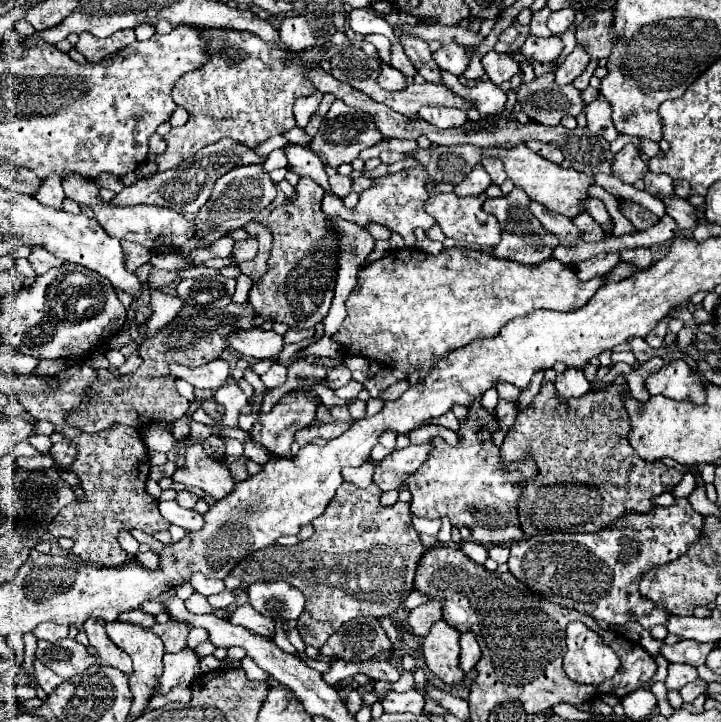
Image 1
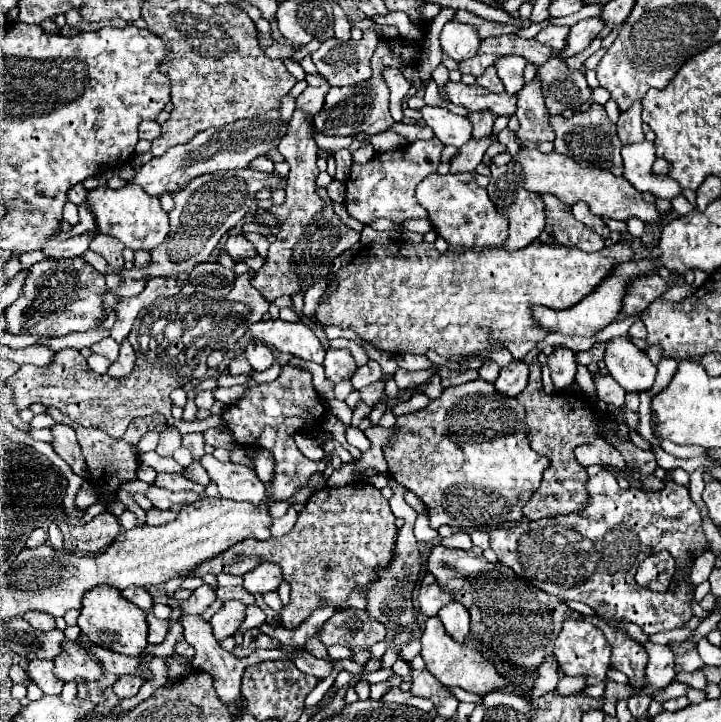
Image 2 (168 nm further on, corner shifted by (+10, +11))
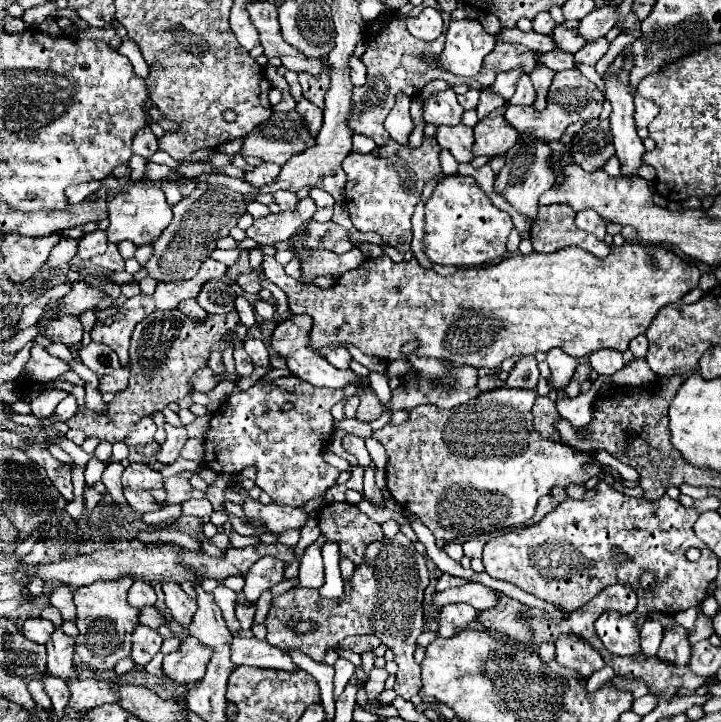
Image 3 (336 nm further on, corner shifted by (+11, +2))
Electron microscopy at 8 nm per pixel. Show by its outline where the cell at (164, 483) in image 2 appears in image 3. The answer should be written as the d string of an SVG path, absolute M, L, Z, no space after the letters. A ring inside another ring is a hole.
M131 462L123 472L123 484L131 490L153 490L163 488L163 476L157 470L151 470L149 464Z

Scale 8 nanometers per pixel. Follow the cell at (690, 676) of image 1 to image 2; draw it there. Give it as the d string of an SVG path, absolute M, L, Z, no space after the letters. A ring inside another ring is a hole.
M690 651L690 653L686 653L686 655L682 655L682 657L676 657L676 671L678 673L682 673L682 671L696 671L696 669L700 669L704 663L702 663L702 659L698 657L698 651Z

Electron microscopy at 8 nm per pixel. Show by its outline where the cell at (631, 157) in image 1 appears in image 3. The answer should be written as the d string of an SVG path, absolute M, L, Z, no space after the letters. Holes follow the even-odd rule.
M635 96L635 124L637 124L637 128L649 126L649 122L655 118L657 112L659 112L659 106L655 102Z

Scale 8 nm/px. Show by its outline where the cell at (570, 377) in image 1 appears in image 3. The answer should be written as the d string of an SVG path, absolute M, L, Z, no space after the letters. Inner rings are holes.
M553 348L547 352L547 362L551 368L551 384L561 390L563 386L569 384L575 368L577 368L577 360L569 354L565 354L561 348Z

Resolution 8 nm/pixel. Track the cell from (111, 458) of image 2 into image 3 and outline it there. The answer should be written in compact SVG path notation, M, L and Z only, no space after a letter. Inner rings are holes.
M143 418L141 422L137 422L137 430L133 430L133 434L127 438L127 446L139 446L139 444L153 442L155 430L157 430L157 426L155 426L153 418Z

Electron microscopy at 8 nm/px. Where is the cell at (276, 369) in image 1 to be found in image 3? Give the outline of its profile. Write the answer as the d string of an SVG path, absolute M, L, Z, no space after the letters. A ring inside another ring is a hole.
M249 338L249 340L245 340L243 348L247 350L247 354L251 356L255 366L269 366L269 350L267 350L267 346L261 340Z

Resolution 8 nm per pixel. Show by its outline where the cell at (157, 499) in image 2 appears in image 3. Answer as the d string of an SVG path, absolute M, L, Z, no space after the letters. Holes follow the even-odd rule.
M123 488L123 494L125 494L127 504L129 504L133 510L141 512L141 514L145 514L145 512L153 512L153 510L159 510L159 508L161 508L161 504L155 502L155 498L153 498L147 490L133 492L133 490Z

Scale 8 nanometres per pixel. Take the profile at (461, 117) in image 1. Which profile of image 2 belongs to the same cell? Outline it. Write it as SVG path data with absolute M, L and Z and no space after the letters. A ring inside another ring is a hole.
M424 105L418 111L420 111L422 119L426 121L426 125L434 131L434 135L444 145L462 147L472 137L472 125L470 125L468 117L456 115L442 107L430 107L430 105Z

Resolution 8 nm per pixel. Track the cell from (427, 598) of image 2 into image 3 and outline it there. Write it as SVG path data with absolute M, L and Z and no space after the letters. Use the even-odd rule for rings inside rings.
M469 582L469 584L463 584L459 588L447 588L443 592L437 592L433 596L433 602L437 608L441 608L449 602L467 602L477 612L481 612L481 610L489 610L489 608L497 606L499 598L491 588L487 588L479 582Z

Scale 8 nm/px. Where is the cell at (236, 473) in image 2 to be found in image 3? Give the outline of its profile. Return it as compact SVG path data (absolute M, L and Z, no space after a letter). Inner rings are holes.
M239 490L239 494L245 498L245 514L249 518L255 518L255 520L263 520L267 524L267 528L271 532L285 532L289 528L303 528L305 522L307 522L307 512L303 508L293 508L293 506L279 506L279 504L259 504L257 500L251 500L247 490Z

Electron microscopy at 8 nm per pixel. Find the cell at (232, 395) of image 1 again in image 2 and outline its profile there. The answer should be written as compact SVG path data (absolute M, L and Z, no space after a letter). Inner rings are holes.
M238 355L238 357L234 357L234 359L230 361L228 371L230 371L230 375L240 375L240 373L248 373L248 371L252 371L252 367L250 367L250 363L246 361L244 355Z

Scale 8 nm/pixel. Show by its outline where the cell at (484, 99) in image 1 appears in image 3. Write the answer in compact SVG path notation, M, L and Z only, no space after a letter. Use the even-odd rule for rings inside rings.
M515 68L515 70L509 70L509 72L501 72L497 78L495 78L495 84L493 84L493 90L497 94L501 94L505 100L509 100L513 94L515 94L515 86L517 86L517 80L519 76L523 76L525 72L521 68Z

